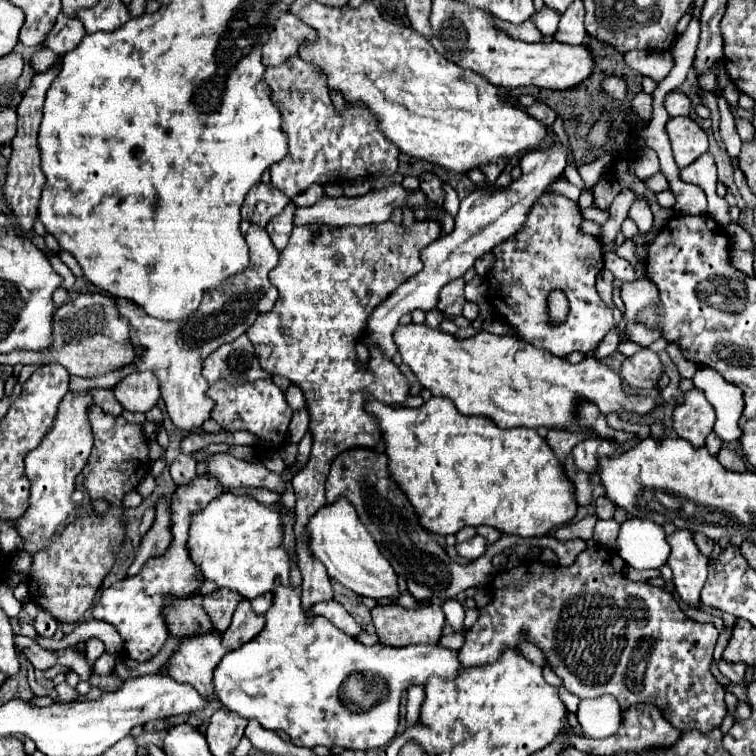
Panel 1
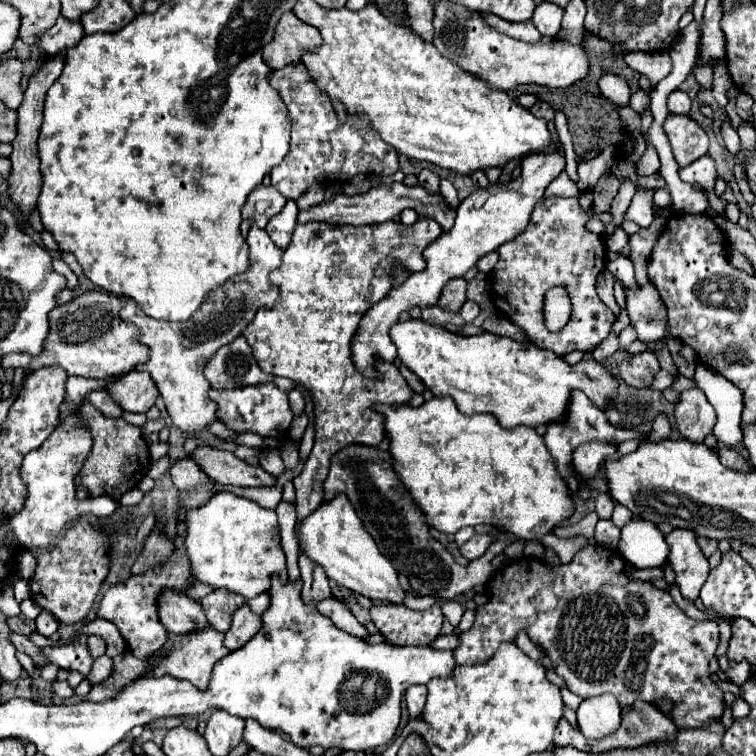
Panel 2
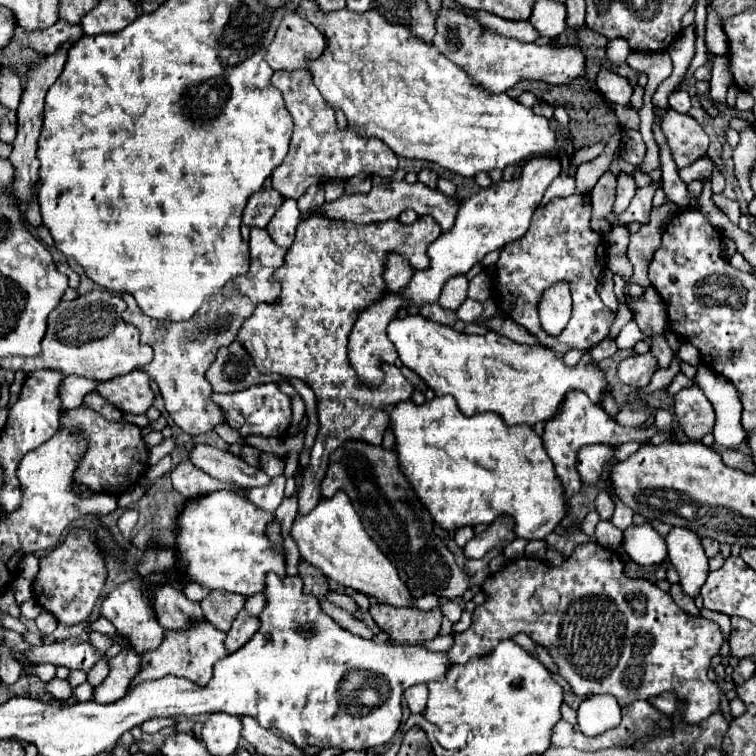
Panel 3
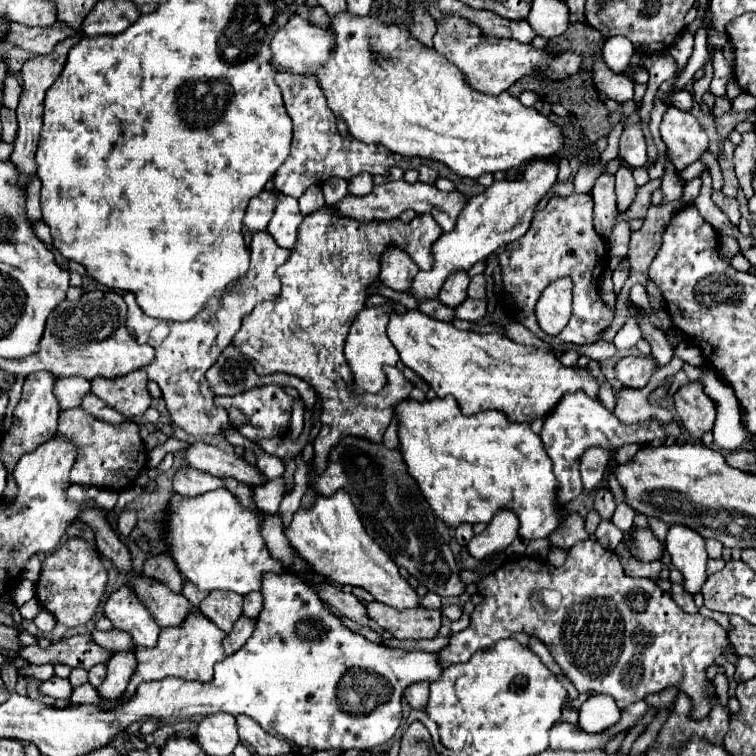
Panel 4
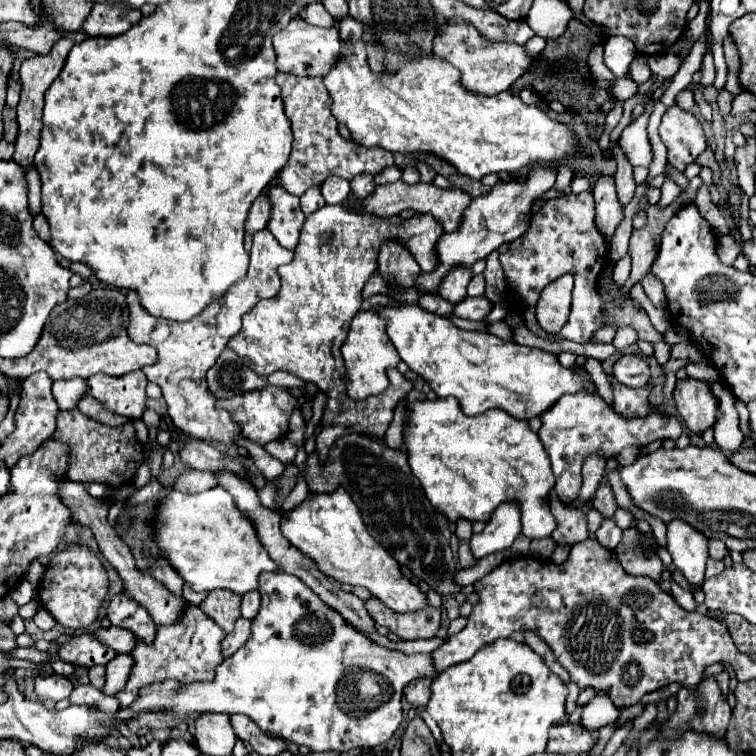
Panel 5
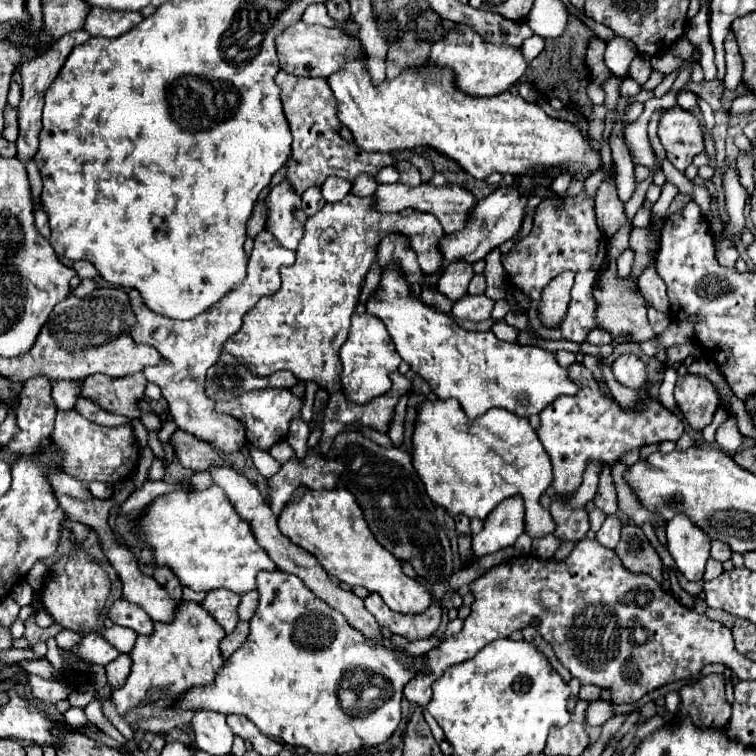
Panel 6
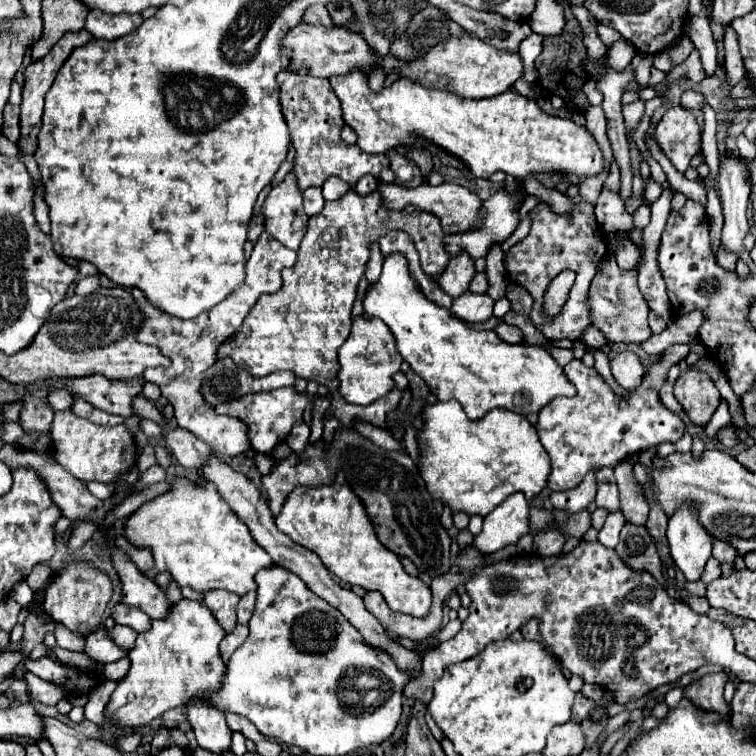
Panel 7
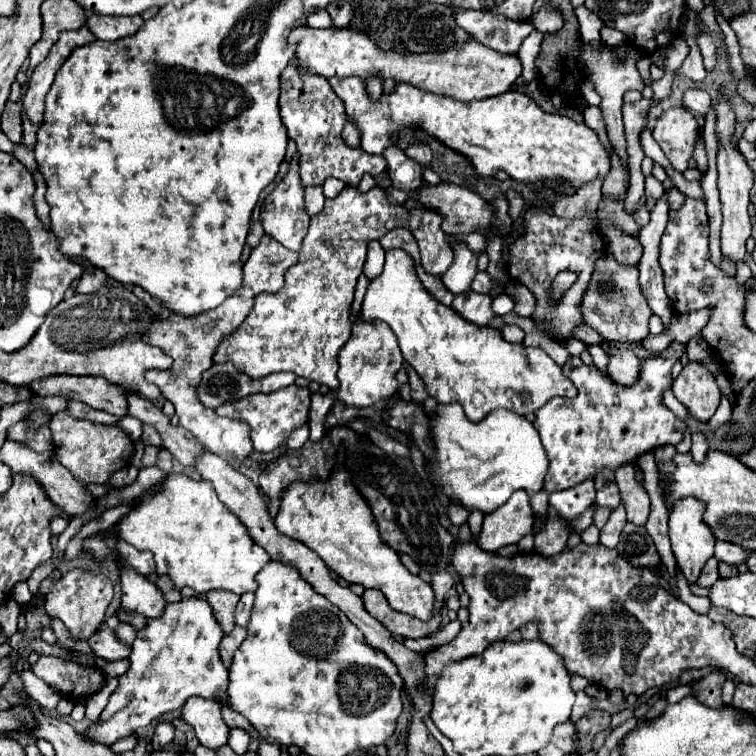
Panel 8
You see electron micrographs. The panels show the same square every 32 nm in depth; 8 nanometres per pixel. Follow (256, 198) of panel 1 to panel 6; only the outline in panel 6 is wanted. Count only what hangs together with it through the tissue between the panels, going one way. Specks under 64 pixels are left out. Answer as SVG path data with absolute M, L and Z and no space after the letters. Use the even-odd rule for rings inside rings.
M256 202L256 204L254 204L254 210L252 210L252 216L250 216L248 224L246 224L246 232L248 232L250 238L256 238L256 234L264 230L266 218L268 218L268 214L266 214L266 204L264 204L264 202Z

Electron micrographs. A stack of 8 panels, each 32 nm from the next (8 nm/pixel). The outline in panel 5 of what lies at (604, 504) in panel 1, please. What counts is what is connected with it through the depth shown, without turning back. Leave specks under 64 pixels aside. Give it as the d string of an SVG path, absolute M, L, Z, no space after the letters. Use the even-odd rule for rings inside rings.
M606 480L598 486L592 504L594 504L594 508L596 508L604 518L612 518L612 516L614 516L614 512L616 512L618 506L616 506L616 500L614 500L612 488L610 488L610 484L608 484Z

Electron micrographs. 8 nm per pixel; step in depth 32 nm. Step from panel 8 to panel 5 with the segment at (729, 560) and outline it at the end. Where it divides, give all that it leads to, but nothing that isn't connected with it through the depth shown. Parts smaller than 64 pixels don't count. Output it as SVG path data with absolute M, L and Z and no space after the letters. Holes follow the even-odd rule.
M708 540L708 554L714 560L724 560L726 556L726 546L720 540Z

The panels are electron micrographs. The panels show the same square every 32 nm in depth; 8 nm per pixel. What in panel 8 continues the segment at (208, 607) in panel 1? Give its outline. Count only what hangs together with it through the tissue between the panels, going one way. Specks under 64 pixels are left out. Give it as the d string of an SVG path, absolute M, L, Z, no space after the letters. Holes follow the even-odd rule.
M216 590L216 592L208 592L206 600L214 612L214 618L218 620L218 624L222 626L224 632L232 632L232 628L236 626L234 622L234 608L240 600L238 594L234 592L226 592L226 590Z

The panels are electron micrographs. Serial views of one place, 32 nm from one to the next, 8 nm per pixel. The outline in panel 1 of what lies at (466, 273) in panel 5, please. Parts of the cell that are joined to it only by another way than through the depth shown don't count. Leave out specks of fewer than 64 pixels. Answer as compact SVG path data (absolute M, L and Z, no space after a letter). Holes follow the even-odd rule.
M452 280L448 282L442 290L440 290L440 298L438 298L438 310L444 314L446 320L454 320L456 316L462 314L462 306L464 306L464 280Z

